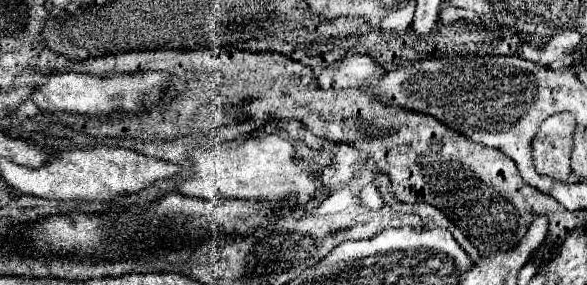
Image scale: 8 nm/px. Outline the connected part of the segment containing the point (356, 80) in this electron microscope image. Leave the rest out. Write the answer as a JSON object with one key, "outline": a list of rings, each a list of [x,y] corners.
{"outline":[[[352,54],[342,60],[342,68],[334,76],[334,88],[364,88],[370,80],[382,78],[384,66],[366,54]]]}

